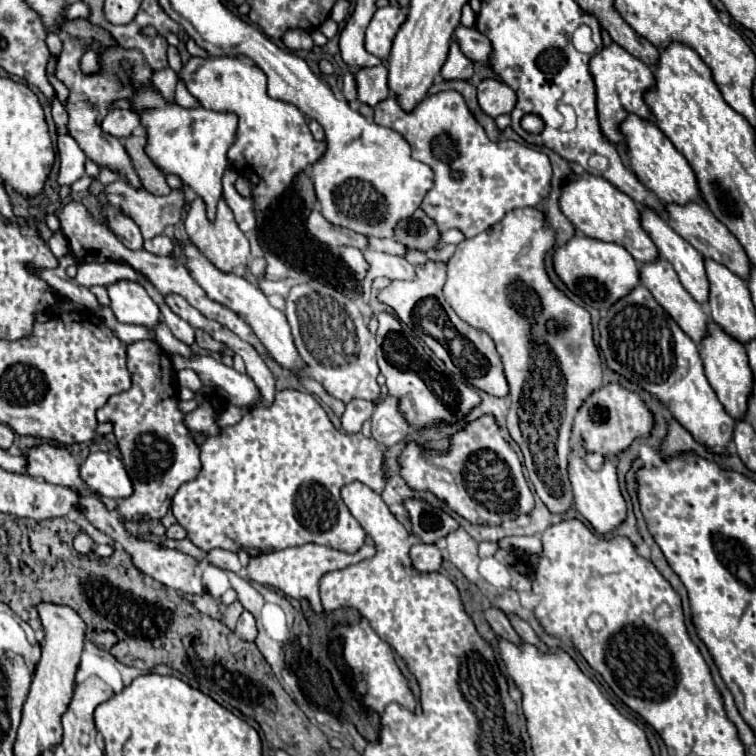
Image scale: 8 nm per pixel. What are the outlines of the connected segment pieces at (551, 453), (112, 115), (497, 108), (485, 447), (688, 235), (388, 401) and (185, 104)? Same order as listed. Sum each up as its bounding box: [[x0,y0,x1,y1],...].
[[443,210,601,514],[101,110,141,138],[477,78,517,118],[399,414,535,526],[665,202,751,280],[371,394,411,448],[175,78,199,108]]

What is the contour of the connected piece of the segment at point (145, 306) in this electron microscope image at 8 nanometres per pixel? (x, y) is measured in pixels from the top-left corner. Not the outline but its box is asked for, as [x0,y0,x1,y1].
[107,280,161,330]

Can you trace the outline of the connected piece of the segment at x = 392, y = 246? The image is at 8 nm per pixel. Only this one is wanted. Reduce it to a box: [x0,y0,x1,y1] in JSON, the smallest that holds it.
[369,238,409,256]

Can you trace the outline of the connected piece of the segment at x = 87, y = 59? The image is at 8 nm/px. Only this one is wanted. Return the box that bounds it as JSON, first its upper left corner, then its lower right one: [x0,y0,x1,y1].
[81,48,99,74]

